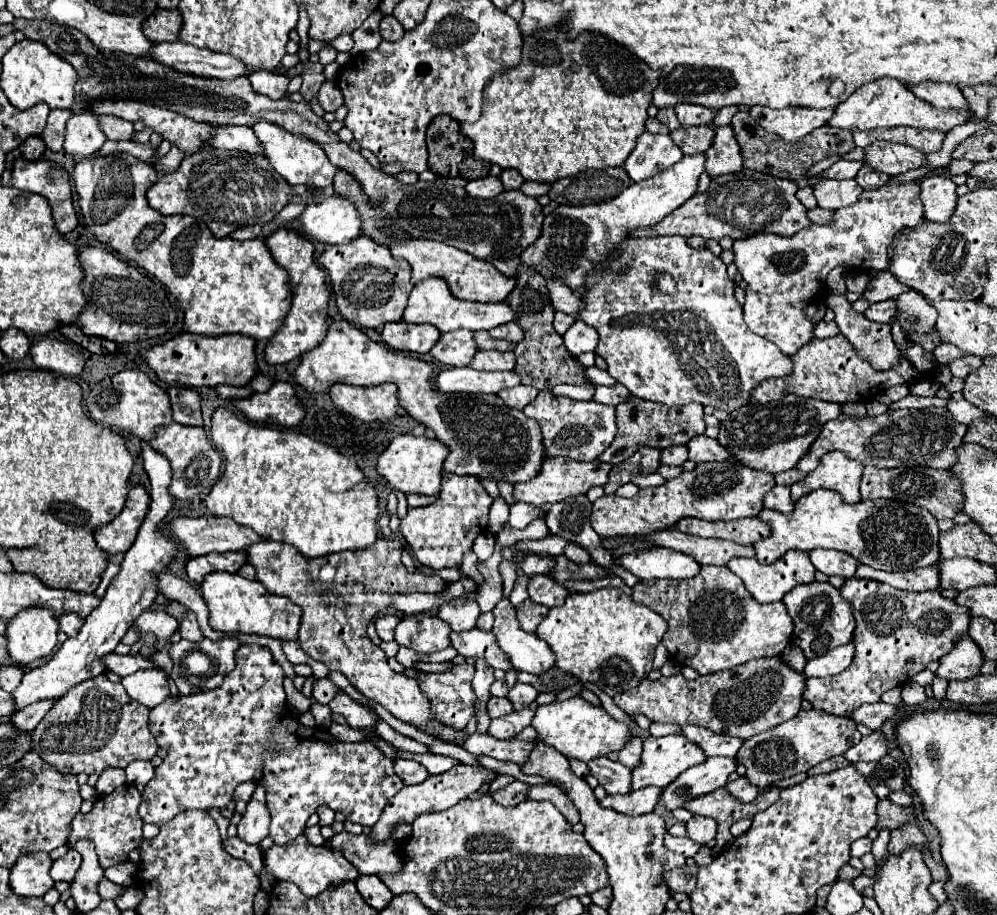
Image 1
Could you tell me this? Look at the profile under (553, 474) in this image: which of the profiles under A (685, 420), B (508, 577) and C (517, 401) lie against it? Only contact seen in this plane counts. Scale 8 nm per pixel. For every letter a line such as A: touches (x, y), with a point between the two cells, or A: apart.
A: touches (604, 461)
B: apart
C: apart

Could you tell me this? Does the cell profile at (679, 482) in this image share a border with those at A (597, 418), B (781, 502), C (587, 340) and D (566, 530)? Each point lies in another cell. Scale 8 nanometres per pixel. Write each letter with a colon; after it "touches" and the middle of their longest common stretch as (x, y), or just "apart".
A: apart
B: touches (766, 495)
C: apart
D: touches (592, 525)

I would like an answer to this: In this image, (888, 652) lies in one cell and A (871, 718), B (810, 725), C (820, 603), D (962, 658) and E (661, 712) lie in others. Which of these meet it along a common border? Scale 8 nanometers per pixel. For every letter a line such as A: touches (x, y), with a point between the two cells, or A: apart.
A: touches (862, 705)
B: touches (830, 713)
C: touches (852, 612)
D: touches (952, 648)
E: touches (804, 689)

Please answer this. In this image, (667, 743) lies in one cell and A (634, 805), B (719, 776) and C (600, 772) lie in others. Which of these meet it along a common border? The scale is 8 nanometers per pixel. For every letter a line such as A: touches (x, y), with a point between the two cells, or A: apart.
A: touches (647, 786)
B: touches (682, 772)
C: touches (630, 780)

